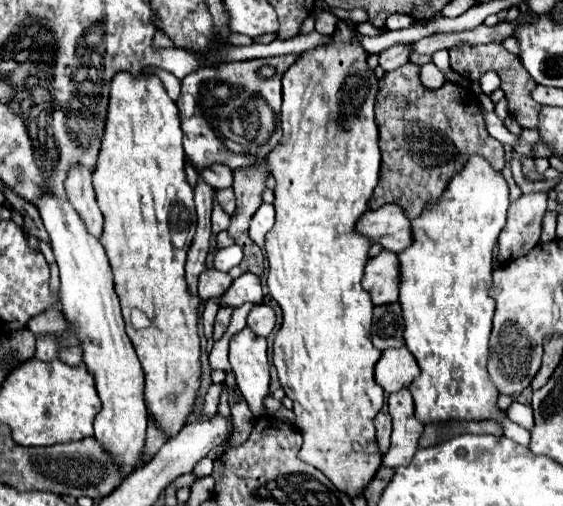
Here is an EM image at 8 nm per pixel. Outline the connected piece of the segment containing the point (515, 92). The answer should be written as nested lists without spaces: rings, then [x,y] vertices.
[[[488,43],[488,45],[478,45],[478,47],[454,47],[454,49],[450,49],[450,65],[456,73],[460,73],[462,77],[466,77],[470,81],[480,79],[488,71],[496,71],[500,75],[500,81],[502,81],[500,89],[506,95],[510,115],[518,121],[518,125],[522,129],[536,129],[538,127],[538,113],[540,113],[542,105],[534,103],[534,99],[530,97],[536,83],[534,83],[534,79],[530,79],[528,71],[522,67],[520,59],[516,55],[508,53],[502,47],[502,43]]]

